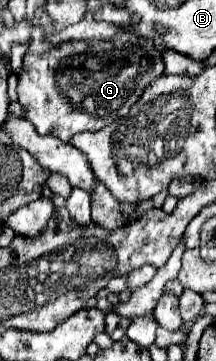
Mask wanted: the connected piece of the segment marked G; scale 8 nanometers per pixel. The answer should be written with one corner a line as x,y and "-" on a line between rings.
34,31
32,35
32,41
30,41
30,47
24,55
24,65
22,69
18,71
18,103
22,105
22,111
24,111
24,117
30,119
30,123
36,127
36,131
40,135
54,135
58,139
62,139
64,143
68,143
68,139
76,133
82,133
82,131
100,131
102,127
106,127
108,123
120,119
120,117
126,117
128,115
128,109
138,101
138,97
142,95
144,87
154,81
158,75
162,75
164,67
162,67
162,51
158,51
154,47
154,43
150,43
148,39
142,39
138,35
118,35
118,39
112,39
110,43
62,43
62,47
46,47
46,43
42,43
42,31

